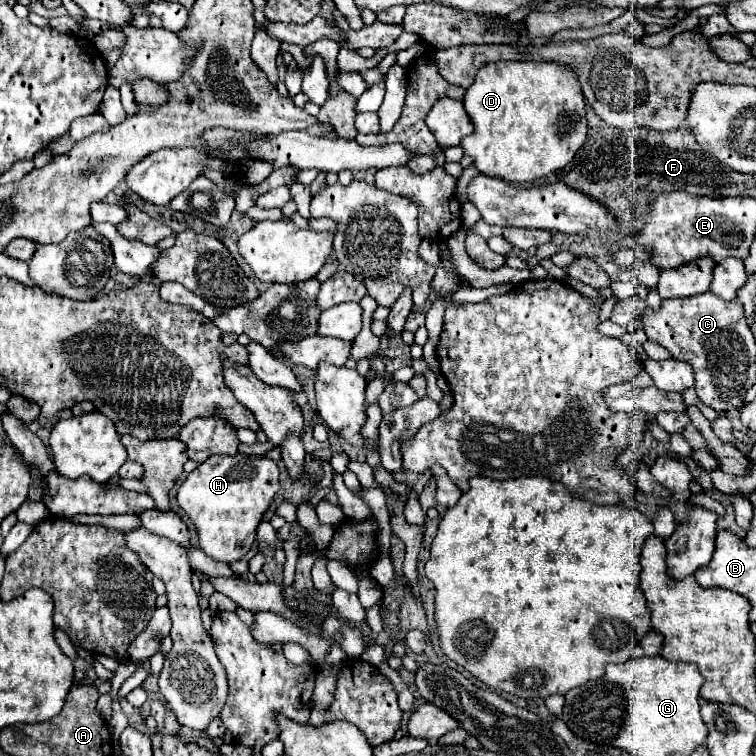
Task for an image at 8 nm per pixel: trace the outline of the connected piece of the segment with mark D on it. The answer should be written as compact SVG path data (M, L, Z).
M500 61L480 67L472 87L464 95L464 111L474 125L474 133L464 137L460 147L464 155L472 159L472 165L488 175L500 177L510 185L532 183L550 173L564 169L586 139L586 117L584 117L584 95L576 75L550 61Z

